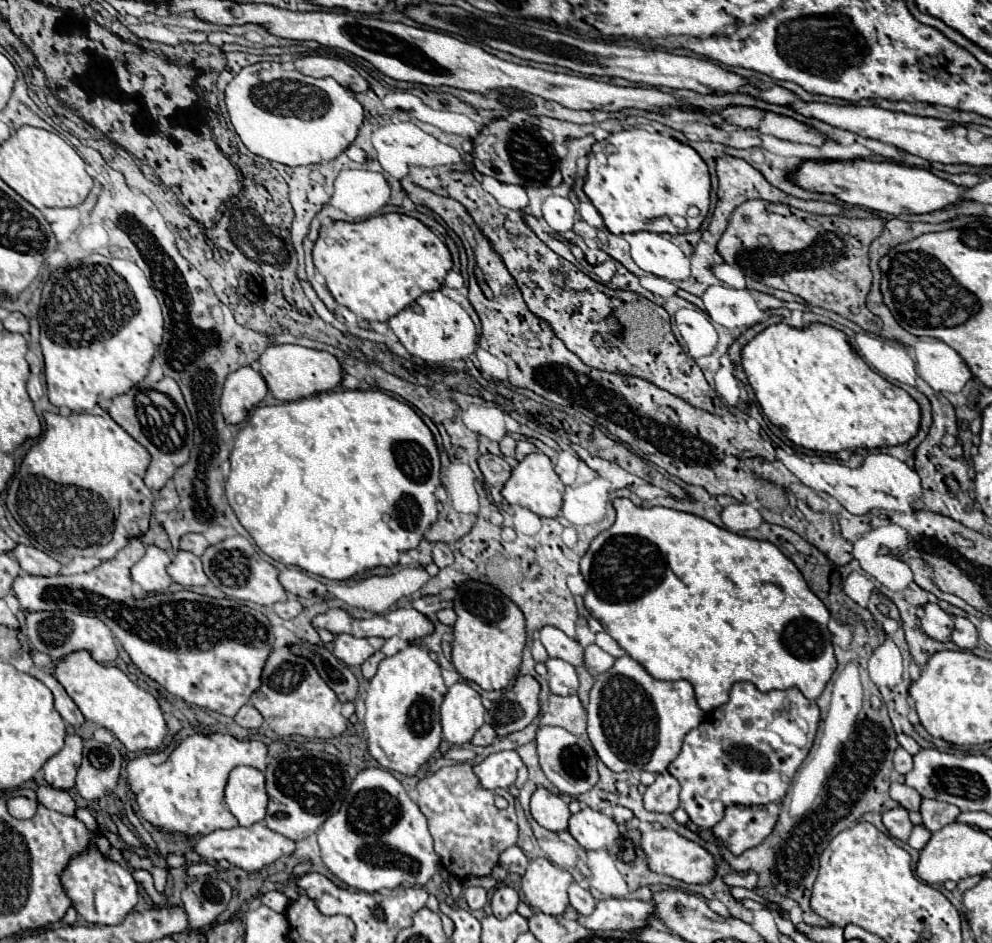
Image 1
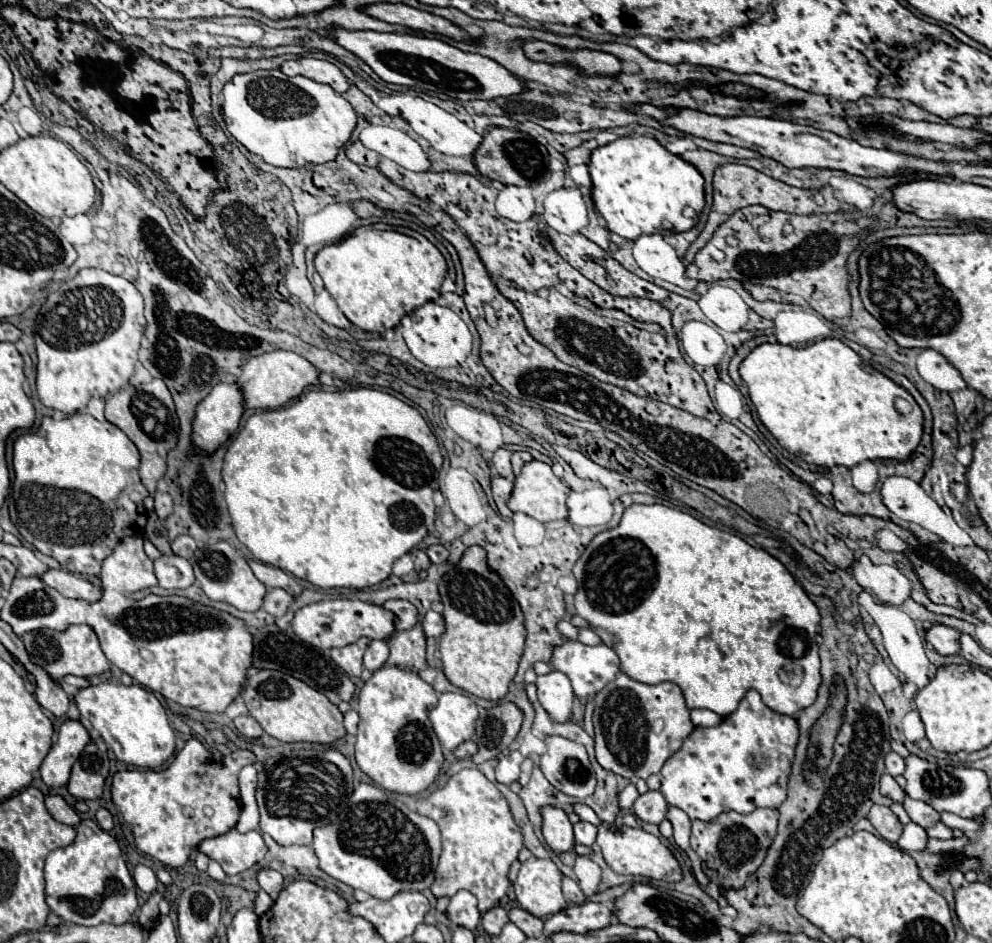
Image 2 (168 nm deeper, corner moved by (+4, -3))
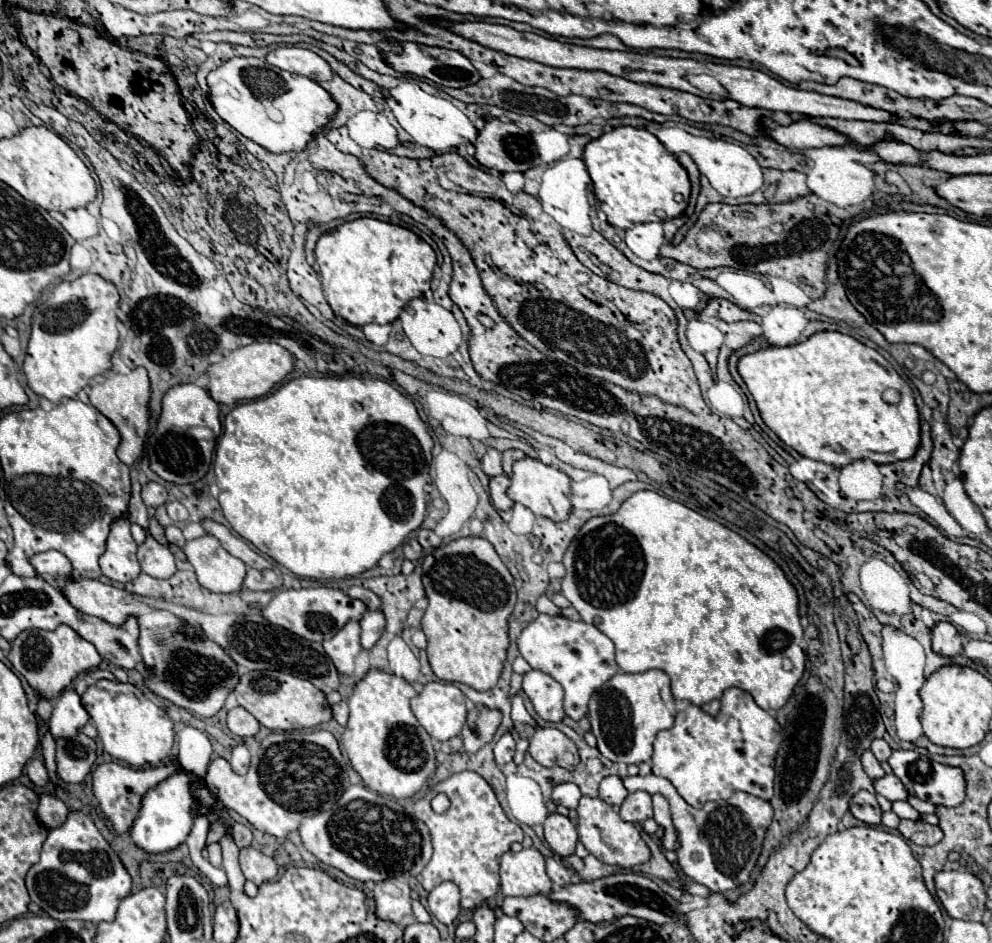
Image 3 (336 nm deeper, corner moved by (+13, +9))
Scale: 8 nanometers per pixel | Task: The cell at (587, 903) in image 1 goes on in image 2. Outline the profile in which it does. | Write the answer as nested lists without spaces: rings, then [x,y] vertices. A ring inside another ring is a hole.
[[[569,877],[563,879],[563,893],[565,893],[565,899],[567,899],[569,903],[577,903],[577,905],[585,903],[585,895],[581,893],[577,881],[573,881],[573,879],[569,879]]]

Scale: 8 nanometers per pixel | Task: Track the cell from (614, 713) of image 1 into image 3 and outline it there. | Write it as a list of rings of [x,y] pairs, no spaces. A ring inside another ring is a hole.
[[[650,669],[644,673],[616,673],[604,689],[596,691],[590,701],[588,719],[592,733],[598,739],[598,751],[614,761],[638,765],[652,757],[656,733],[674,725],[676,705],[670,693],[670,677],[664,671]]]

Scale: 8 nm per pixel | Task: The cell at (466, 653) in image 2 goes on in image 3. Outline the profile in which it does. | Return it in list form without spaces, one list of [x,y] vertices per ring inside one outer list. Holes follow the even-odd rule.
[[[462,537],[436,547],[424,557],[422,583],[428,597],[428,609],[422,617],[422,631],[428,637],[426,653],[434,675],[442,681],[464,683],[476,691],[490,691],[502,673],[508,649],[508,617],[516,603],[516,589],[510,571],[486,539]]]

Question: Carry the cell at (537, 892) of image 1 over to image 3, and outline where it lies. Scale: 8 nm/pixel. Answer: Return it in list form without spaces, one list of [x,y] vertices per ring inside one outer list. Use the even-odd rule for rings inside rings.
[[[522,849],[520,853],[504,853],[500,863],[502,893],[512,897],[546,895],[552,889],[544,869],[544,857],[536,849]]]

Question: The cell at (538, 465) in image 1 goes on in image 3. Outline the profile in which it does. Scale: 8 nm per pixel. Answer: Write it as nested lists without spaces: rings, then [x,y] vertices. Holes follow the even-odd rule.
[[[526,457],[526,459],[516,461],[516,465],[514,465],[514,475],[512,475],[512,485],[508,489],[508,495],[512,497],[512,501],[528,507],[532,513],[548,517],[558,523],[558,521],[566,521],[572,511],[570,481],[572,479],[564,471],[554,469],[550,465],[544,465],[538,459]]]

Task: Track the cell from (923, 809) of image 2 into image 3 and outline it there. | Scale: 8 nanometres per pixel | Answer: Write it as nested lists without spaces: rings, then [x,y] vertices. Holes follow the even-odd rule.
[[[884,775],[880,779],[874,779],[874,789],[888,801],[906,801],[908,797],[908,791],[904,789],[902,781],[896,775]]]

